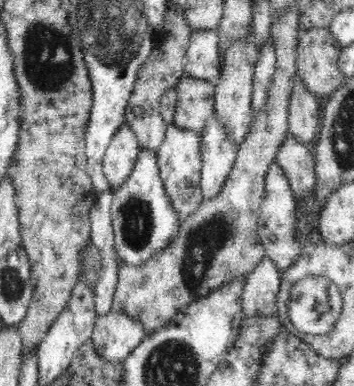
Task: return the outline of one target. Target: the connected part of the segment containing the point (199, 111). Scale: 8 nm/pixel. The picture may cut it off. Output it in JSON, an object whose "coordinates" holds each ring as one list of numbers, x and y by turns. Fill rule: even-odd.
{"coordinates":[[184,74,175,84,175,91,178,100,175,108,174,126,201,134,201,130,205,129,207,120,215,114,215,82,196,79]]}

